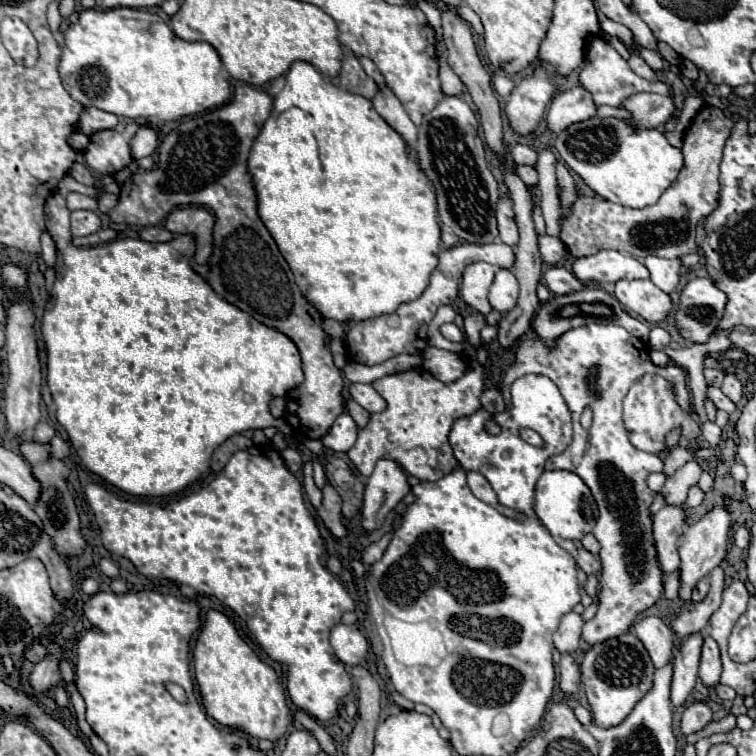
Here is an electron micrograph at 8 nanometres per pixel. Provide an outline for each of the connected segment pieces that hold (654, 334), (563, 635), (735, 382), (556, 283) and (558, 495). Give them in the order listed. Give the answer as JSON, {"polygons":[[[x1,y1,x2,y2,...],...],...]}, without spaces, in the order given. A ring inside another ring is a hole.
{"polygons":[[[654,326,654,328,650,330,650,348,662,350,662,348,668,346,668,344,670,344,670,334,668,334,668,330,664,330,664,328,660,328,660,326]],[[568,612,566,616,562,616,560,626,554,632,554,646,558,648,560,654,574,652,578,648,578,640,580,640,582,626,584,626,584,620,582,620,580,614]],[[728,372,728,374,724,376,724,382,722,382,720,388,722,388,722,392,724,392,734,404,740,402,740,398,742,398,742,384,740,384,736,372]],[[550,266,548,268,548,288,554,292,554,294,570,294,570,292,576,292,582,288,580,280,568,272,566,268,560,268,560,266]],[[552,470,540,476,540,480,536,482,534,510,554,538,568,540,580,540,584,534,592,532,598,518,598,508,588,486,582,482,580,476,568,470]]]}

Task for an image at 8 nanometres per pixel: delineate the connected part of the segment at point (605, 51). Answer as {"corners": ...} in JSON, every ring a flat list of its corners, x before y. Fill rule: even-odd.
{"corners":[[592,38,586,50,590,64,586,64,580,72,580,84,592,94,596,106,608,104,608,106,622,106,622,100,630,98,632,94,640,94,640,92,656,92,656,94,668,94,668,86,662,82,648,82,644,78,640,78,638,74,632,72,632,68,628,66,628,62,602,38]]}

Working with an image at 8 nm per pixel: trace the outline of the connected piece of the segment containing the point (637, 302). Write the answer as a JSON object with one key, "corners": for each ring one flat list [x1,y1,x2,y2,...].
{"corners":[[618,280,614,296,620,304,650,324,664,322,672,310,672,300,652,280]]}

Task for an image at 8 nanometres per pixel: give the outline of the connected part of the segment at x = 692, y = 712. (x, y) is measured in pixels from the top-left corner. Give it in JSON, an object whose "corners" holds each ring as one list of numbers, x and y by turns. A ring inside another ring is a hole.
{"corners":[[692,702,690,706,684,708,682,720,680,720,680,730,682,734,692,734,702,730,708,722,712,720,712,710,704,702]]}

